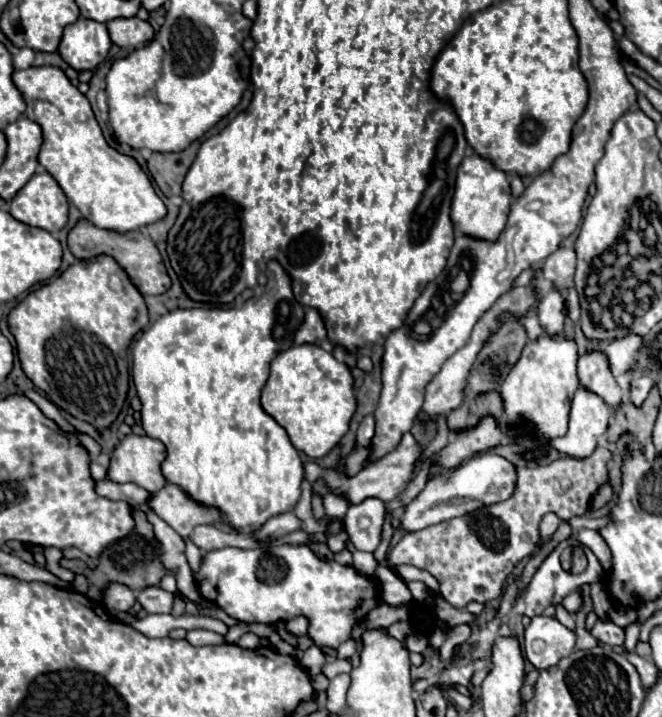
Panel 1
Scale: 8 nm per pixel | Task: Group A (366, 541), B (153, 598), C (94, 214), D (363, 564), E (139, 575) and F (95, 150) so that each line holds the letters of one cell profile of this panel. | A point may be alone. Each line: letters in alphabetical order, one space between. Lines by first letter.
A
B
C F
D
E

